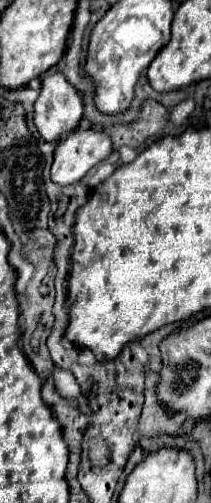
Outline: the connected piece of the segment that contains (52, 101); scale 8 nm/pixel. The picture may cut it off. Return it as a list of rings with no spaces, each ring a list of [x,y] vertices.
[[[55,67],[43,75],[43,87],[33,107],[33,121],[45,141],[59,141],[77,129],[83,101],[77,89]]]

